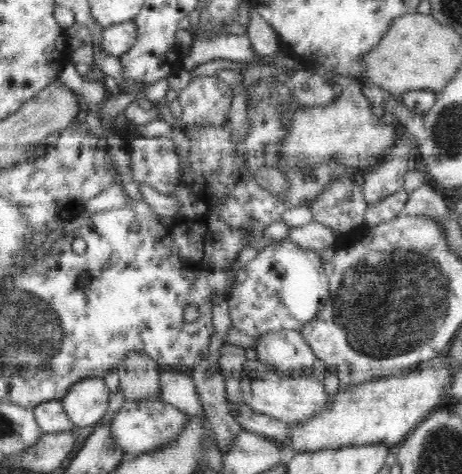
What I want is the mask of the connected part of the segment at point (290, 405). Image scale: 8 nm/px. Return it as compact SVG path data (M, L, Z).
M256 360L245 361L240 372L240 400L255 412L277 420L297 424L327 408L331 396L323 389L323 382L313 375L279 376L272 364Z

